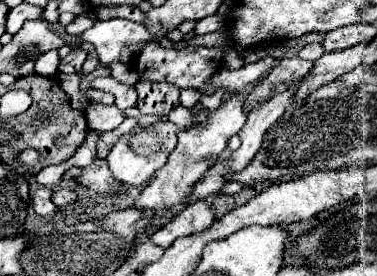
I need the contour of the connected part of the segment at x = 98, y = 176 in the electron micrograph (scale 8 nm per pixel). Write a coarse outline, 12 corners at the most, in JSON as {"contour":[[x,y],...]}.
{"contour":[[105,159],[85,167],[79,179],[95,193],[121,187],[111,179]]}

